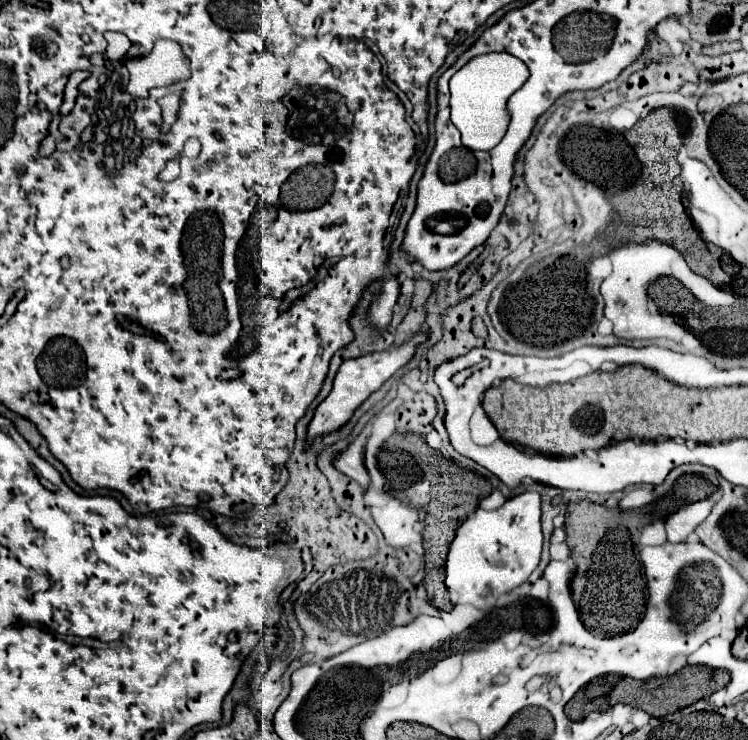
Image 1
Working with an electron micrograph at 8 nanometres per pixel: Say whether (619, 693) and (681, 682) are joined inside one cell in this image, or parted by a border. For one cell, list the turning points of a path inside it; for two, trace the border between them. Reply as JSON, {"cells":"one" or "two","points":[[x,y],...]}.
{"cells":"one","points":[[665,681]]}

